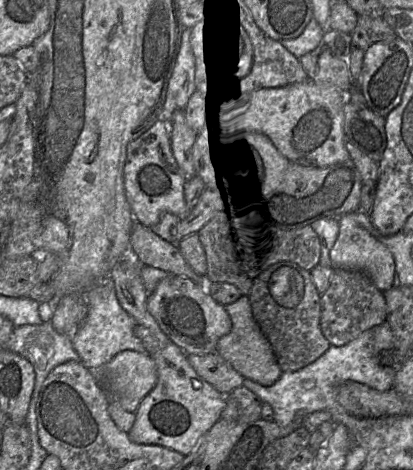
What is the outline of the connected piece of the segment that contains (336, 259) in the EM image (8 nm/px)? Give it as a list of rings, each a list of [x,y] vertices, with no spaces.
[[[347,214],[341,215],[339,220],[339,234],[330,250],[330,260],[333,268],[343,267],[365,272],[382,292],[393,287],[396,266],[392,253]]]

